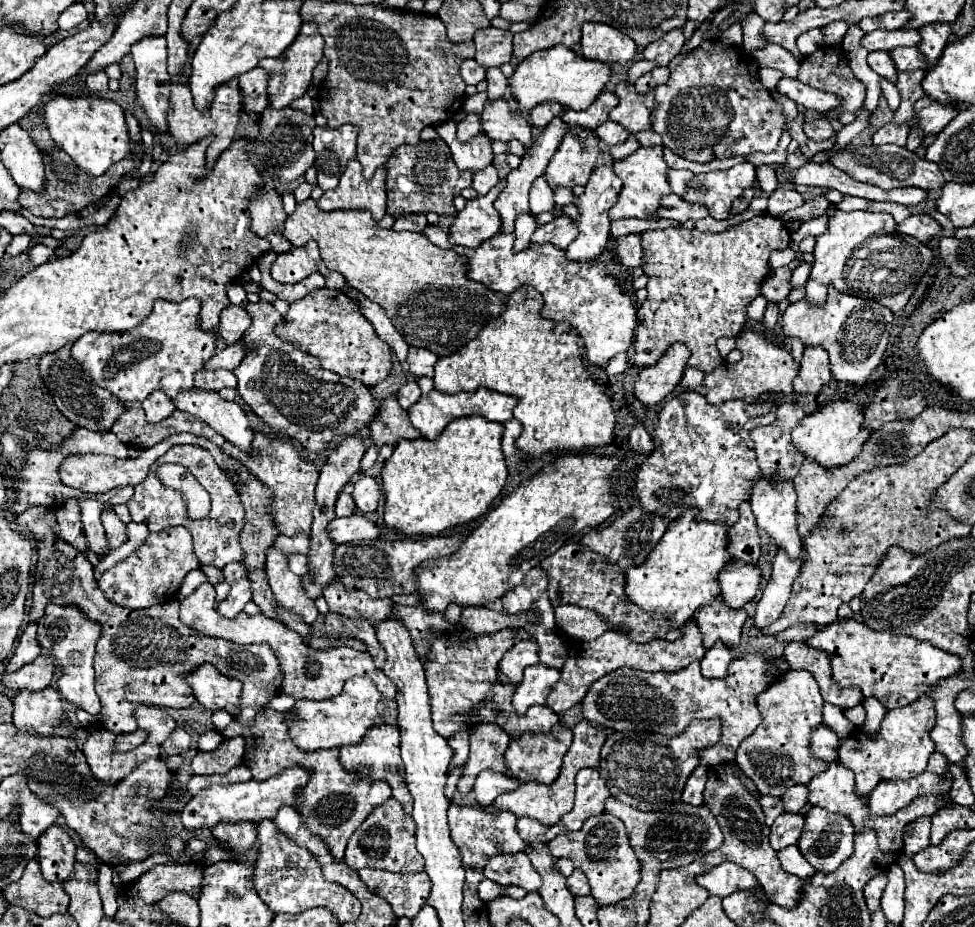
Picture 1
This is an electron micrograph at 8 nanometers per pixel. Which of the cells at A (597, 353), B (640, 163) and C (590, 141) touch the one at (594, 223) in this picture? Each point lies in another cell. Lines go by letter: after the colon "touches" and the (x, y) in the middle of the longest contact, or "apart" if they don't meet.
A: touches (575, 260)
B: touches (619, 191)
C: touches (590, 174)

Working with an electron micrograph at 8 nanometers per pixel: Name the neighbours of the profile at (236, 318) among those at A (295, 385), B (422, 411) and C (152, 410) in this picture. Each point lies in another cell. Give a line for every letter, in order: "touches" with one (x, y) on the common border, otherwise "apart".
A: touches (250, 321)
B: apart
C: apart

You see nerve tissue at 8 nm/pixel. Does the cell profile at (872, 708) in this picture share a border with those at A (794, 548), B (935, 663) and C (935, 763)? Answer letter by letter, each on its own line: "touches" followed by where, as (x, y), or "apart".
A: apart
B: touches (879, 701)
C: apart

